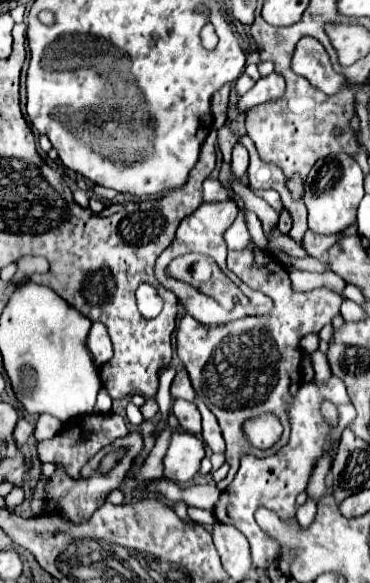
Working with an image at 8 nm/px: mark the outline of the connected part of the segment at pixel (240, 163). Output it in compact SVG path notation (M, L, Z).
M243 146L233 148L233 158L231 158L231 174L235 178L243 178L247 174L247 166L249 166L249 152Z

